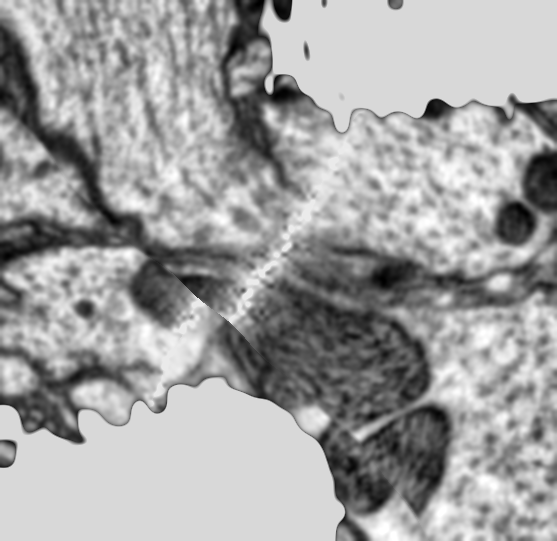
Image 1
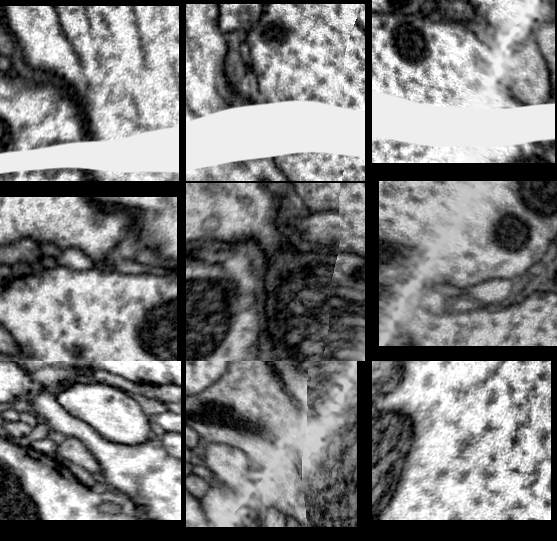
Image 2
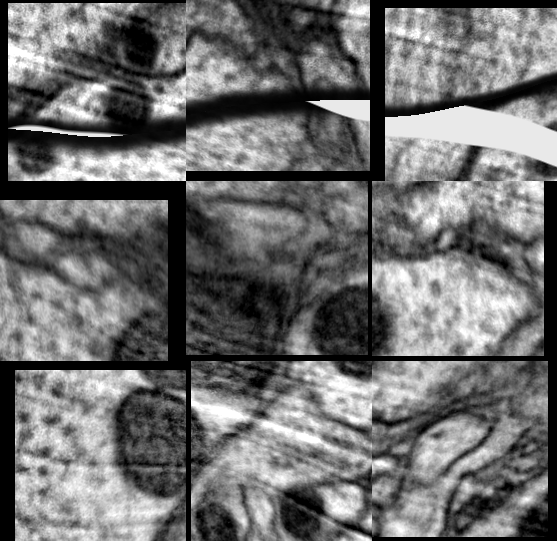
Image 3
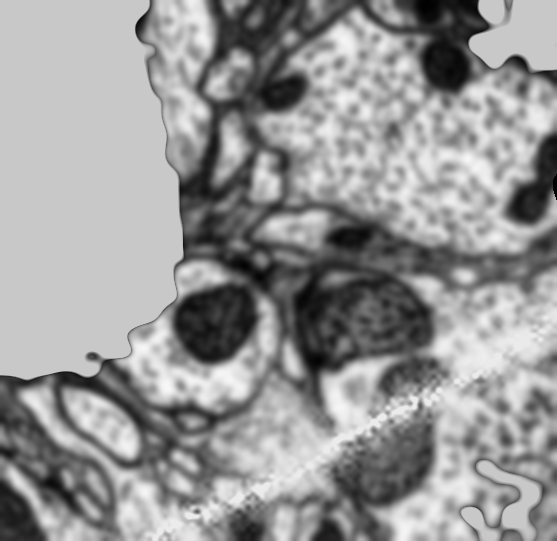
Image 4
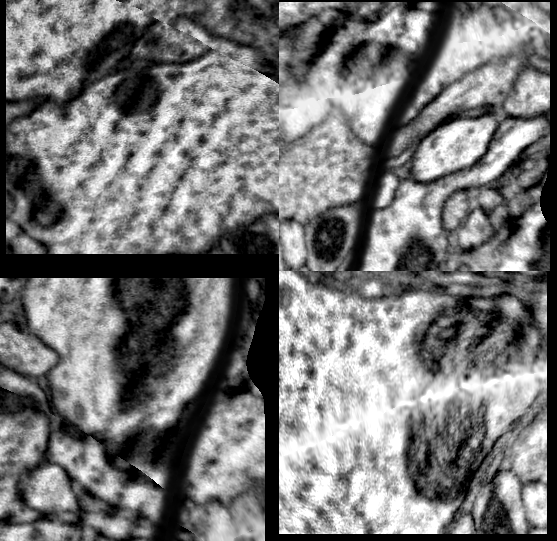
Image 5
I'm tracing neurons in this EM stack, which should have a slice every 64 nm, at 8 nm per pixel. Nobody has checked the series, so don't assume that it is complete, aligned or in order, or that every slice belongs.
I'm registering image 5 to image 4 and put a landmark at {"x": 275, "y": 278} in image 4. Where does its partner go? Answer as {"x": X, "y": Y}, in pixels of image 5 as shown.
{"x": 321, "y": 39}

